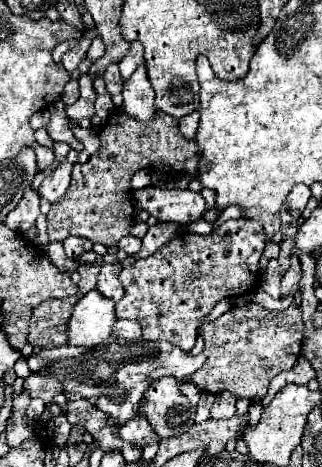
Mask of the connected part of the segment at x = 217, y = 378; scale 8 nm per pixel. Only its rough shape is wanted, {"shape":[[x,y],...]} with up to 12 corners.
{"shape":[[233,306],[199,330],[201,392],[261,400],[295,366],[301,308]]}

